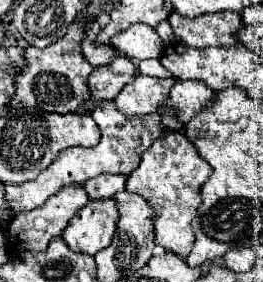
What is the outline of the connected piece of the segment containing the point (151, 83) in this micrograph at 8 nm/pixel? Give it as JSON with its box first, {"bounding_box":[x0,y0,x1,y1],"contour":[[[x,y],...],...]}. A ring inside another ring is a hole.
{"bounding_box":[115,77,175,117],"contour":[[[135,77],[115,99],[115,107],[125,117],[143,117],[155,113],[167,99],[175,79]]]}

